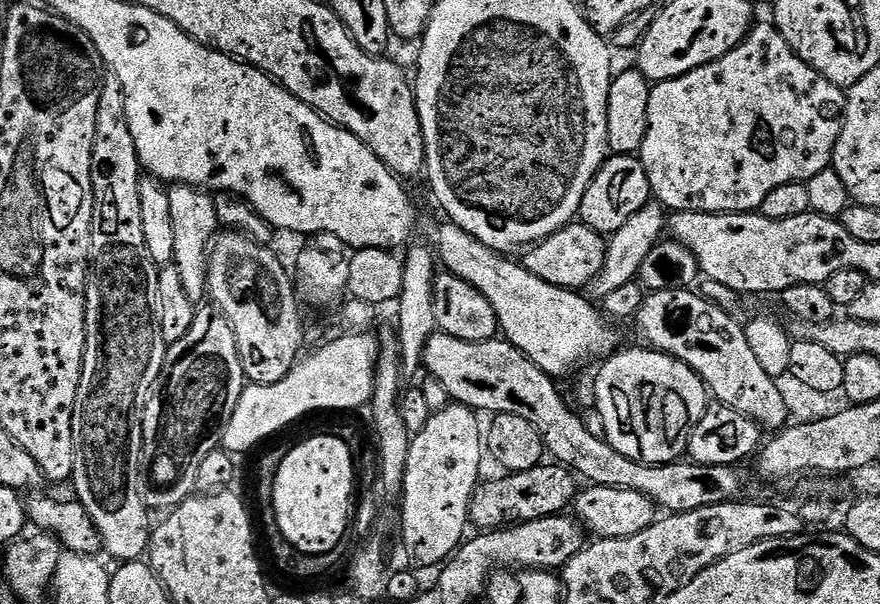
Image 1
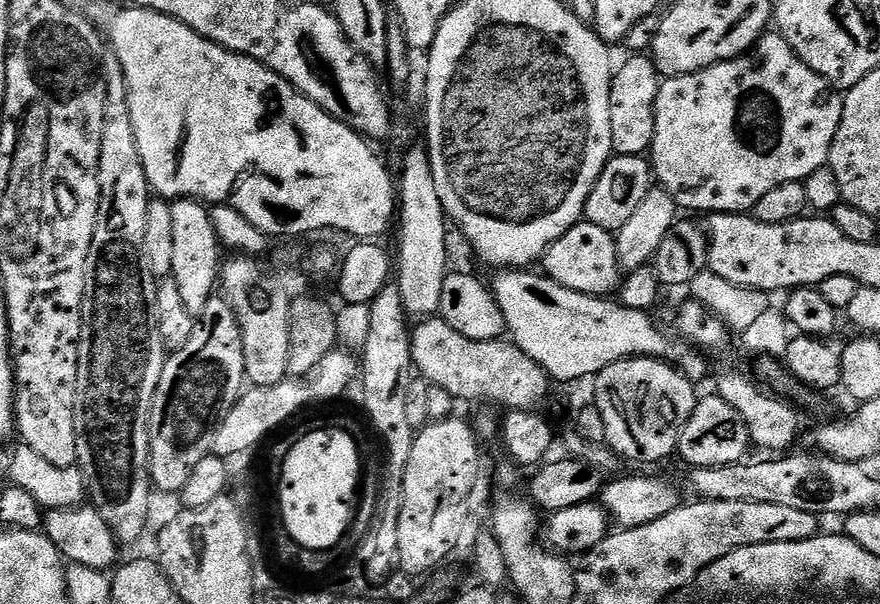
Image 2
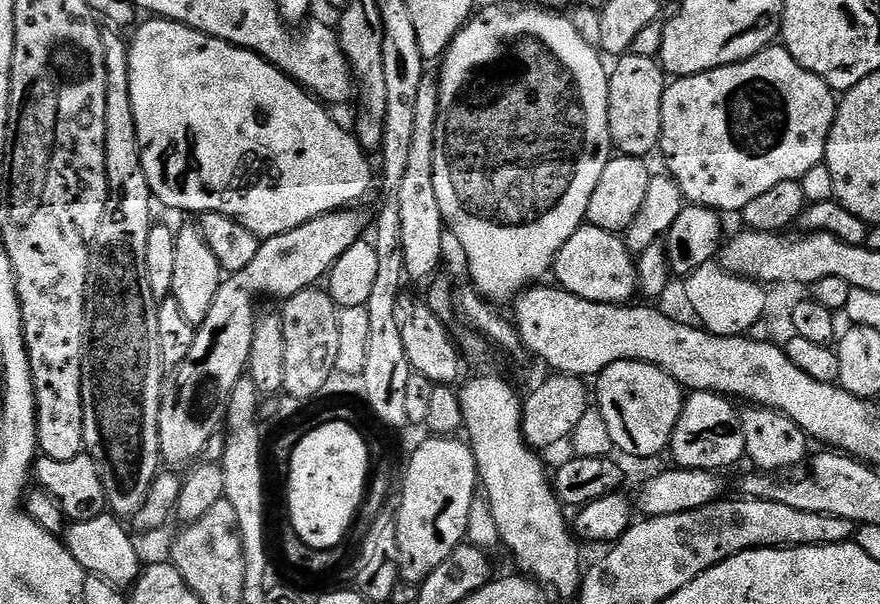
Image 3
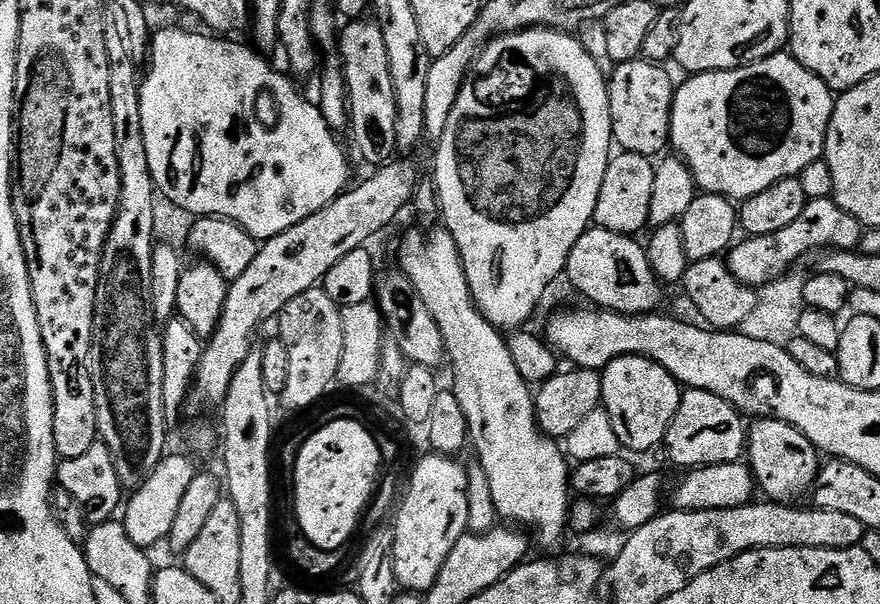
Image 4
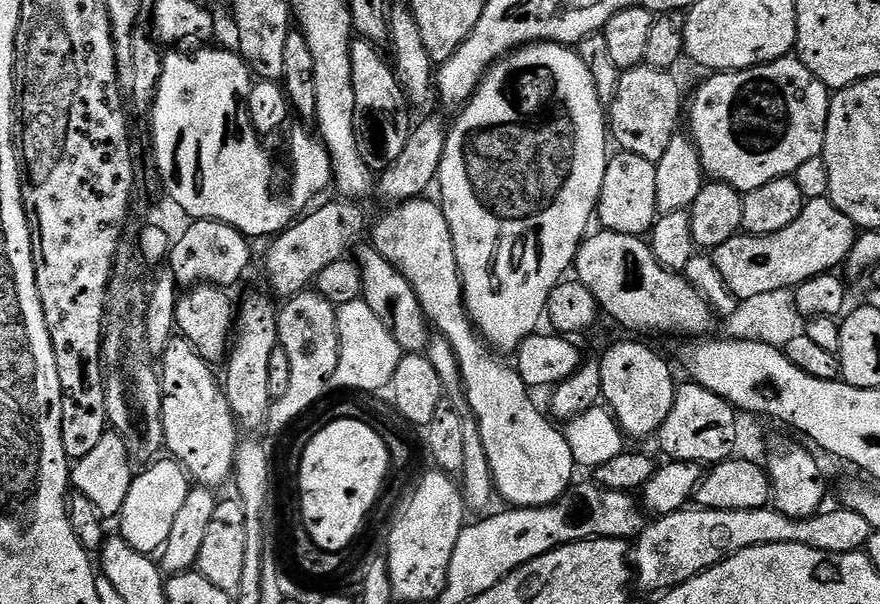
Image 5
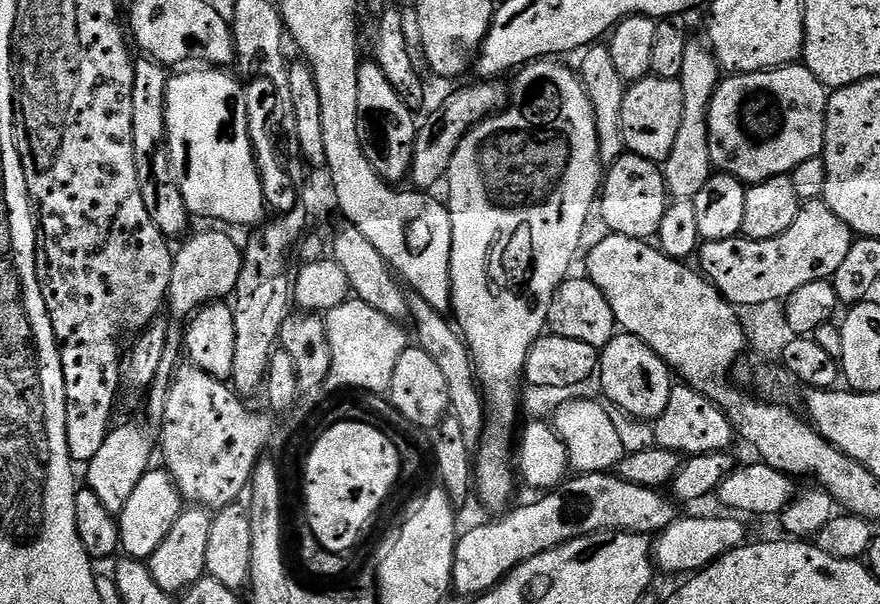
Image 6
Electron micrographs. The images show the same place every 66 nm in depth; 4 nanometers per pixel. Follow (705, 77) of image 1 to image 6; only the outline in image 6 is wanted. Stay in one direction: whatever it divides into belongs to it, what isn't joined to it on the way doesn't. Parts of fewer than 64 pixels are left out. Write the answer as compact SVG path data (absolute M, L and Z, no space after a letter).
M800 62L788 64L784 68L771 68L768 72L745 72L721 79L708 111L708 137L713 169L751 186L775 176L789 175L794 166L802 166L802 162L820 156L824 150L829 95L829 89L818 82L818 78L814 78L814 74L810 74L810 70Z

